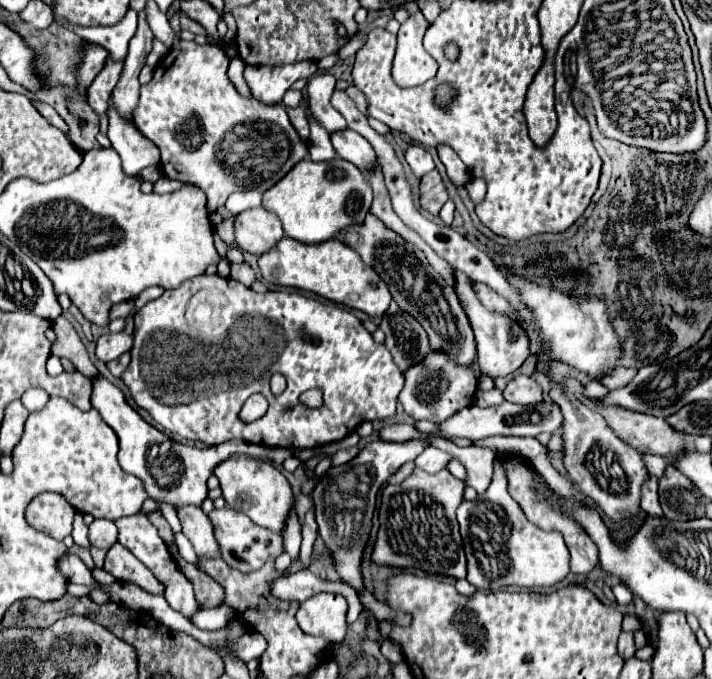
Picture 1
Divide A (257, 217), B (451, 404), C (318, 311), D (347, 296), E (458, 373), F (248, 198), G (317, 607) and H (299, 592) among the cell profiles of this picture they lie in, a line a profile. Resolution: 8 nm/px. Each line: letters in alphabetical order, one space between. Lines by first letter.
A
B E
C
D
F
G
H

